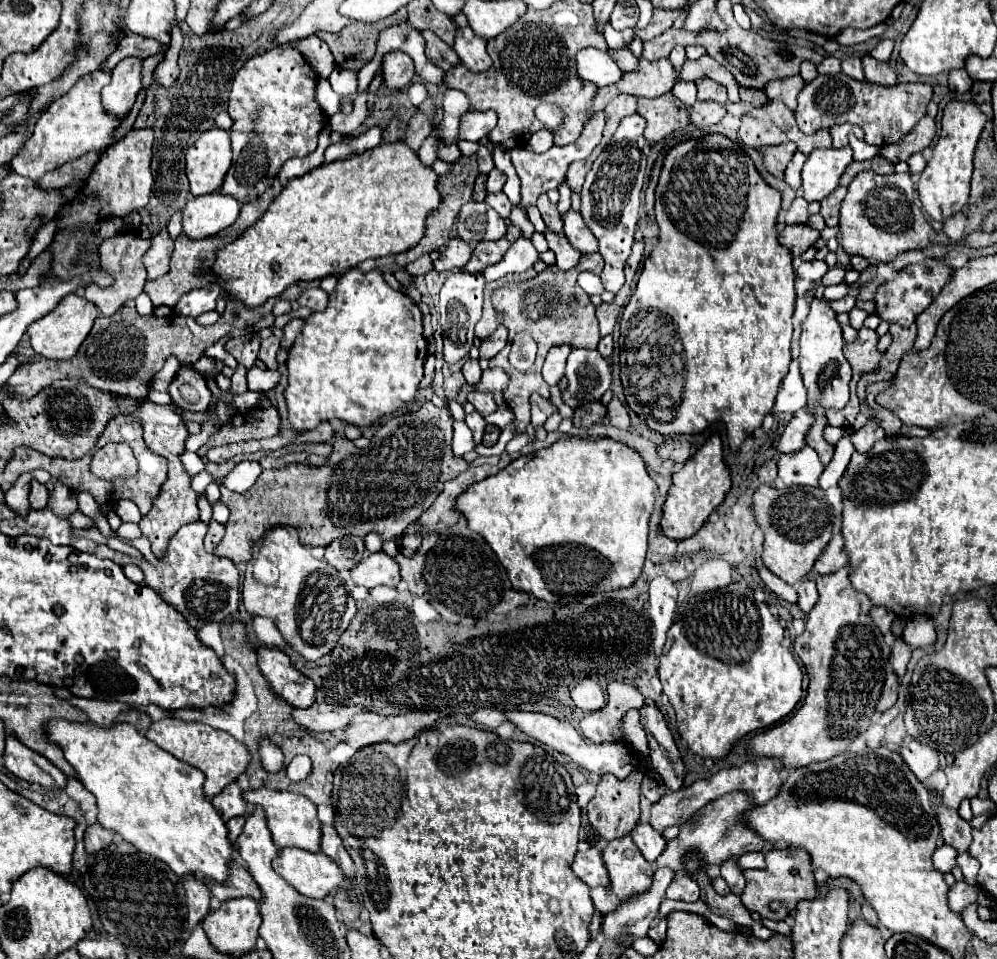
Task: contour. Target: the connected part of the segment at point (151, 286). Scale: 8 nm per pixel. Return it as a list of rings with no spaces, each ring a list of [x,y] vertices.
[[[275,179],[275,183],[263,193],[259,195],[259,199],[255,203],[247,203],[241,207],[241,213],[239,213],[239,219],[223,229],[223,233],[215,235],[215,237],[207,237],[207,239],[199,239],[199,241],[191,241],[187,239],[185,235],[179,235],[175,239],[175,249],[171,253],[171,269],[167,275],[155,279],[155,281],[147,281],[145,283],[145,293],[151,297],[153,305],[169,305],[169,307],[175,307],[177,301],[181,299],[183,293],[191,291],[191,289],[199,289],[199,287],[207,287],[211,285],[213,281],[217,281],[217,275],[213,273],[213,265],[215,265],[215,259],[217,259],[217,251],[225,245],[229,245],[231,241],[235,241],[237,237],[243,235],[243,231],[247,231],[251,225],[255,225],[255,221],[261,219],[261,215],[267,211],[267,207],[273,203],[273,199],[281,193],[281,185],[279,181]]]

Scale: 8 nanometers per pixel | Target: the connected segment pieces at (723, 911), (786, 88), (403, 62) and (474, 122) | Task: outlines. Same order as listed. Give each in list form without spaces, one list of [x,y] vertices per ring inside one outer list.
[[[695,855],[689,857],[685,861],[685,865],[687,865],[689,875],[693,879],[697,879],[697,883],[701,887],[701,899],[707,903],[707,907],[709,907],[711,913],[715,913],[719,917],[727,917],[727,919],[731,919],[739,927],[749,927],[757,938],[767,940],[771,937],[773,932],[764,926],[762,922],[756,922],[752,919],[751,913],[743,907],[743,903],[741,903],[741,899],[737,895],[731,893],[727,897],[721,897],[721,895],[717,895],[713,891],[711,879],[703,871],[699,871],[699,861],[697,861]]]
[[[801,75],[795,77],[787,77],[787,79],[777,79],[767,83],[765,93],[769,99],[779,99],[783,101],[791,111],[795,111],[797,107],[797,95],[799,91],[805,87],[805,81],[801,79]]]
[[[391,51],[383,57],[383,79],[389,89],[403,89],[415,79],[415,63],[403,51]]]
[[[467,111],[459,125],[459,139],[481,141],[497,125],[495,111]]]

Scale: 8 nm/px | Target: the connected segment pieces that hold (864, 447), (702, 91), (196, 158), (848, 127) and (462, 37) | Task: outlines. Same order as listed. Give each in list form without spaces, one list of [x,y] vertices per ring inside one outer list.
[[[869,421],[859,431],[855,431],[853,437],[851,437],[855,449],[861,451],[861,453],[863,451],[869,451],[873,447],[873,443],[879,441],[879,439],[885,439],[885,431],[881,429],[881,425],[877,421]]]
[[[699,79],[697,85],[697,97],[699,99],[713,99],[719,103],[727,101],[727,89],[719,83],[715,83],[713,79]]]
[[[211,127],[199,135],[199,139],[187,149],[187,179],[191,193],[207,195],[221,187],[227,169],[231,167],[231,143],[229,133],[219,127]]]
[[[845,123],[845,125],[837,125],[837,127],[831,127],[833,147],[835,147],[835,149],[839,149],[839,147],[847,147],[847,145],[849,145],[849,133],[853,133],[857,139],[863,139],[863,131],[861,131],[857,125]]]
[[[461,27],[457,29],[457,37],[455,37],[455,51],[461,59],[461,63],[475,73],[483,73],[491,67],[491,57],[485,51],[485,41],[481,37],[477,37],[469,27]]]

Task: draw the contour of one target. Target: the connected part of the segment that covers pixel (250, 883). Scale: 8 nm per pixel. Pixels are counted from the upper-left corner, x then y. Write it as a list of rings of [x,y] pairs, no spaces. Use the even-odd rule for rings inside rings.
[[[233,861],[231,863],[231,871],[229,871],[229,879],[225,885],[219,883],[207,883],[211,885],[211,891],[217,899],[227,901],[227,899],[237,899],[241,897],[251,897],[255,901],[261,901],[261,891],[259,885],[253,881],[251,873],[243,867],[241,861]]]

